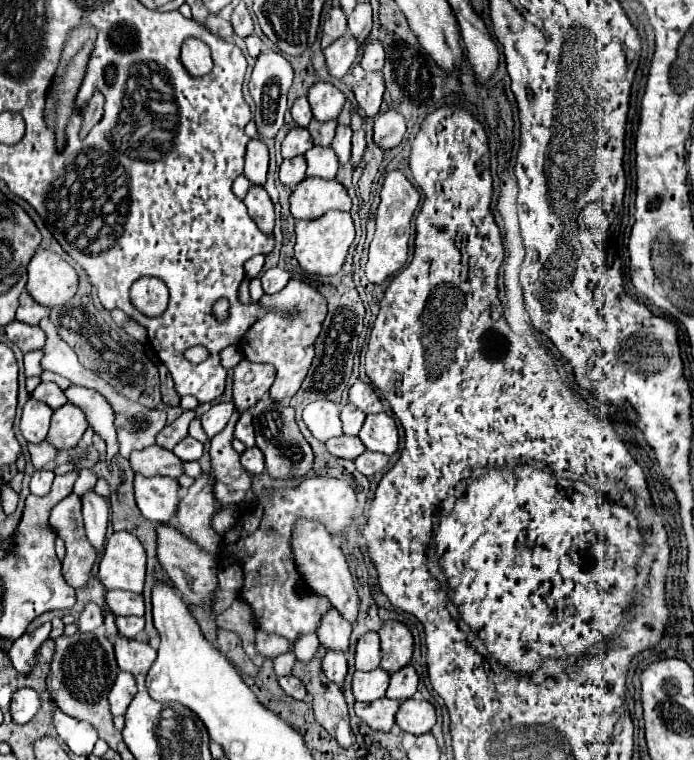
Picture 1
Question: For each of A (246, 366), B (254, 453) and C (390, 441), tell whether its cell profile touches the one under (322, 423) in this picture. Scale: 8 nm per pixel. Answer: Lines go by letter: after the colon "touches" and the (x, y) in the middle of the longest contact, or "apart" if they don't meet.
A: apart
B: apart
C: apart

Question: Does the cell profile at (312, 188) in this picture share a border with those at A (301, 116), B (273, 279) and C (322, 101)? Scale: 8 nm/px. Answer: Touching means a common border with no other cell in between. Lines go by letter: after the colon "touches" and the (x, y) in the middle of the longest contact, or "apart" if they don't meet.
A: apart
B: apart
C: apart

